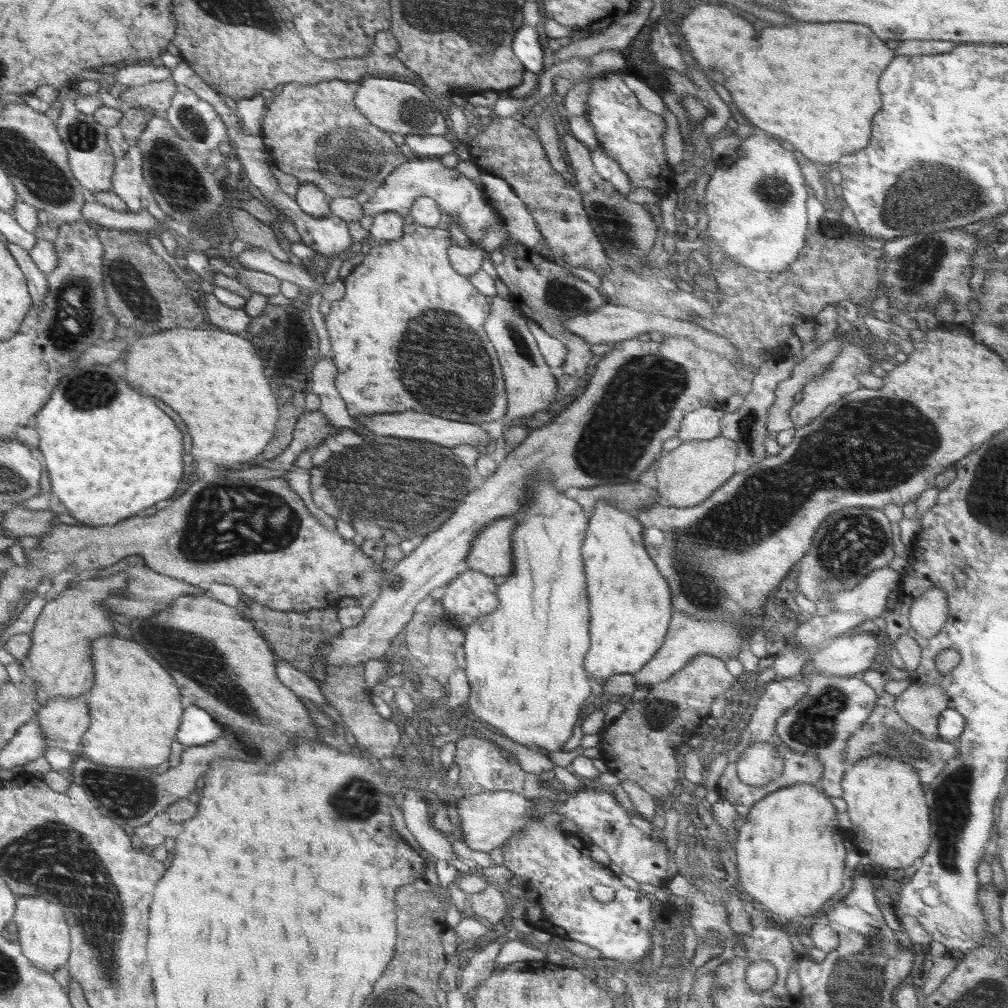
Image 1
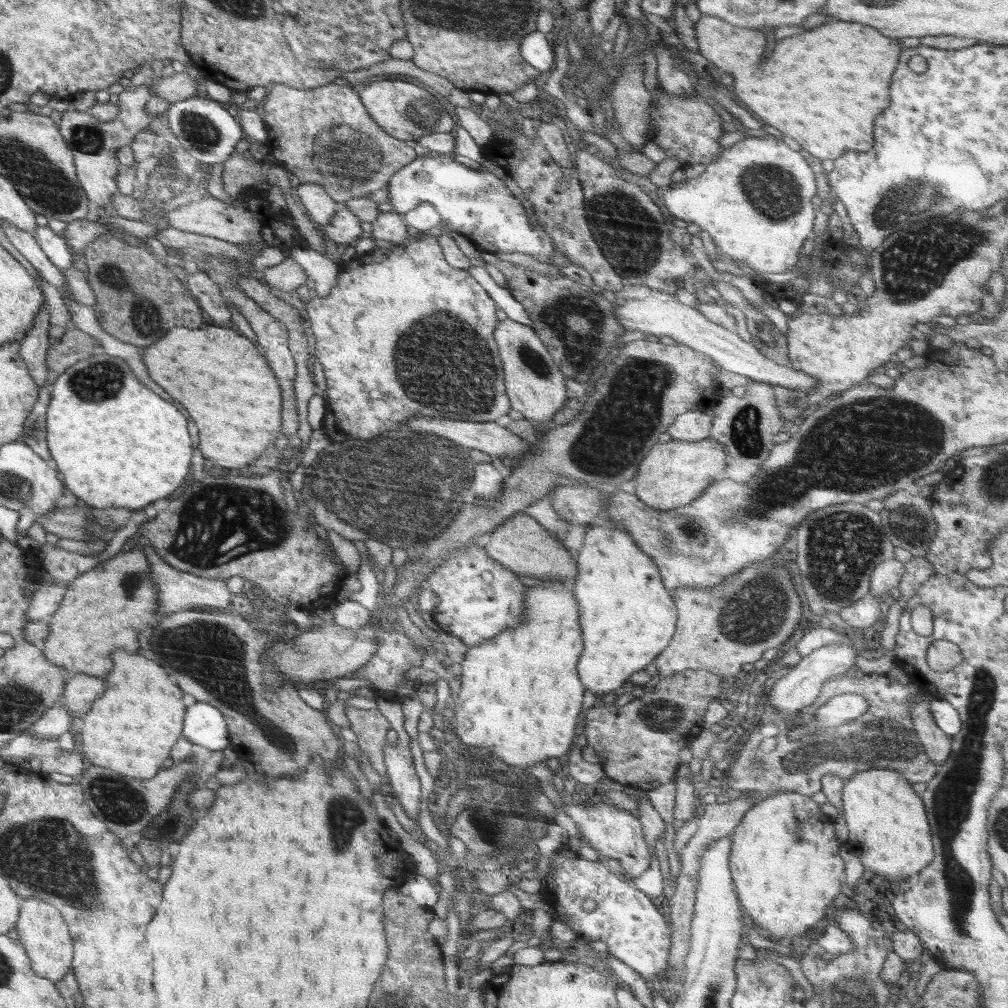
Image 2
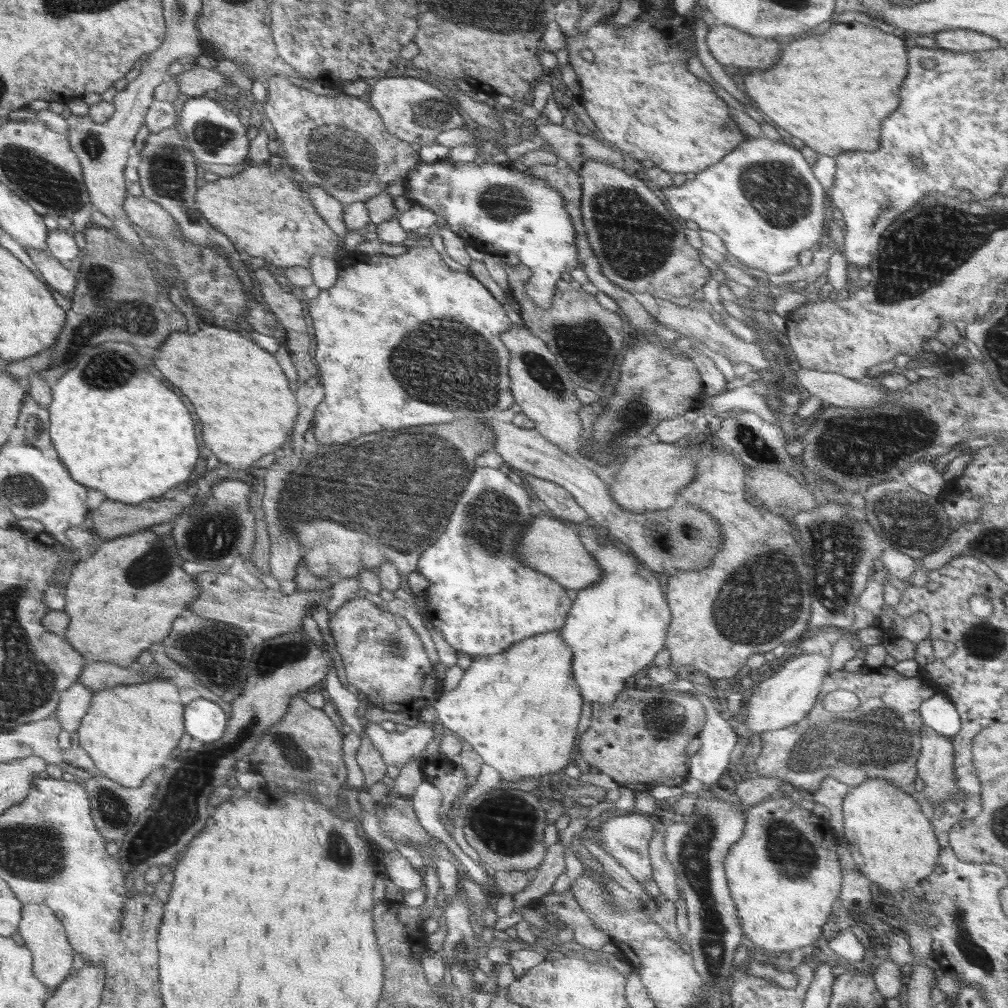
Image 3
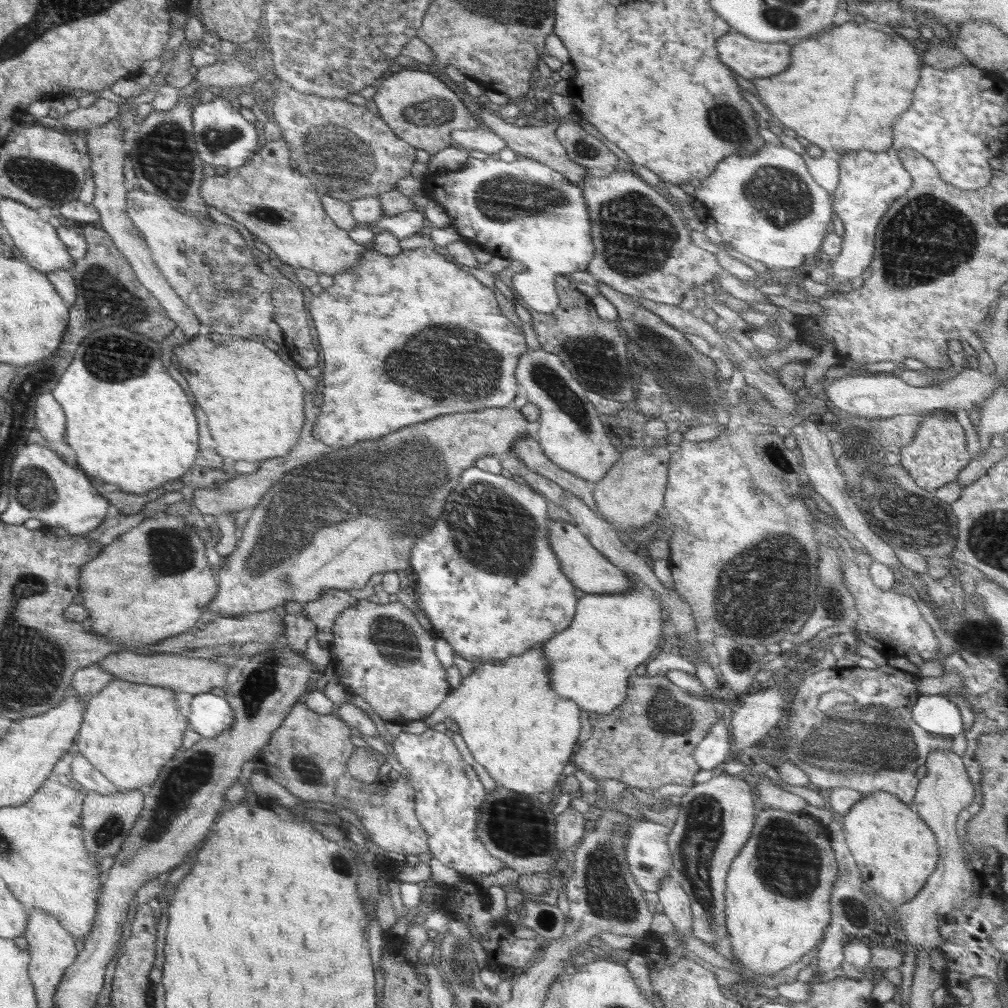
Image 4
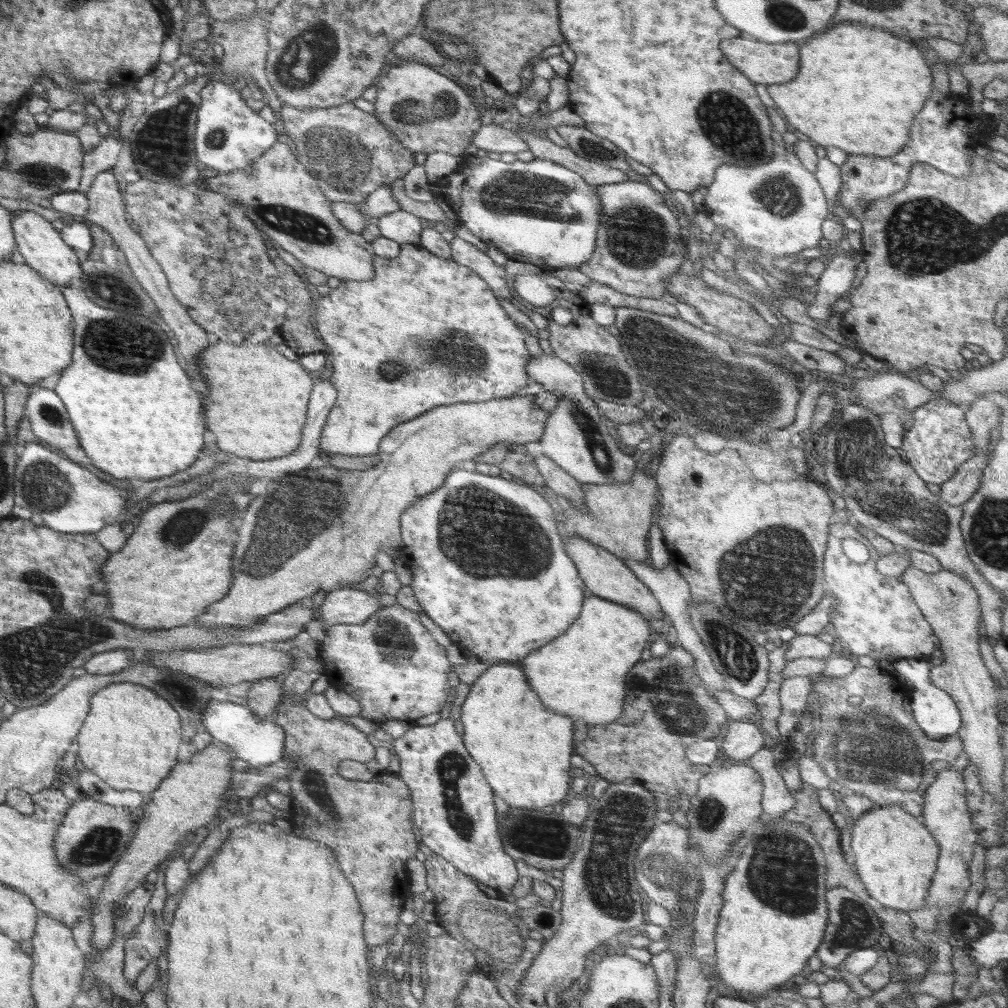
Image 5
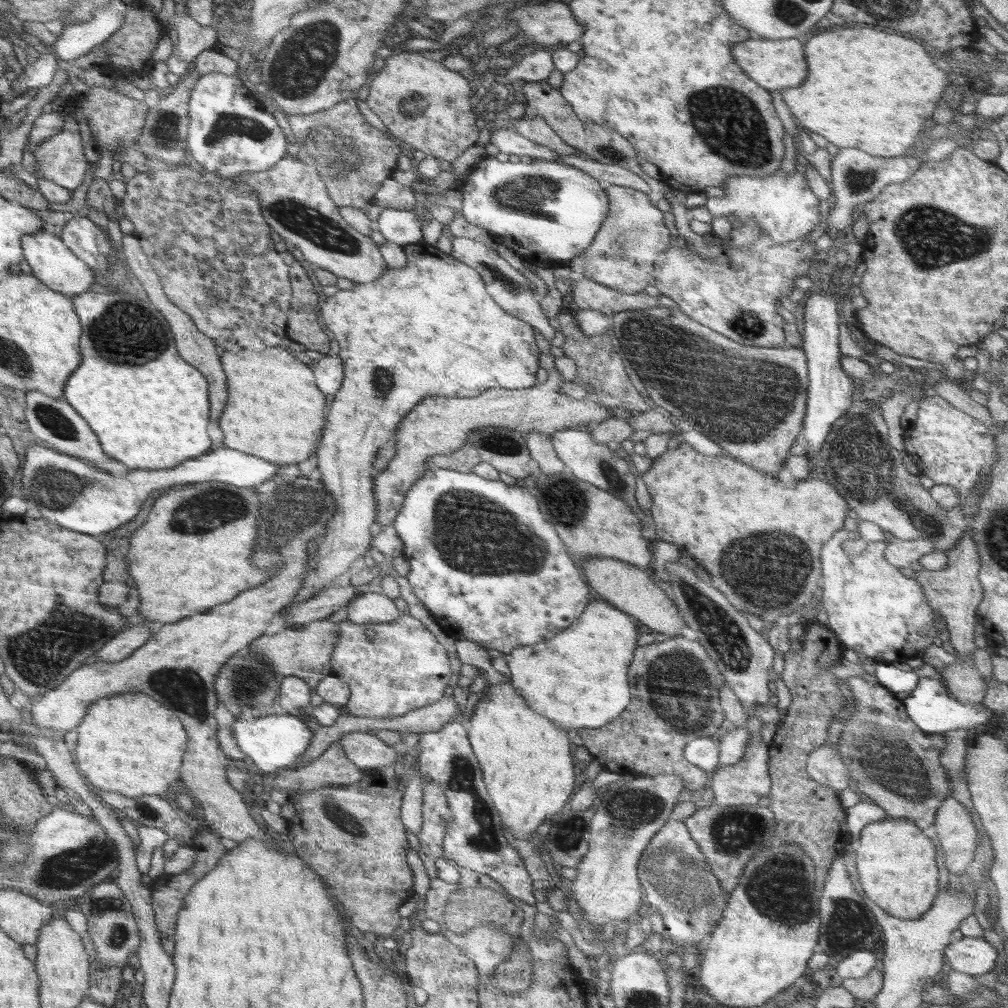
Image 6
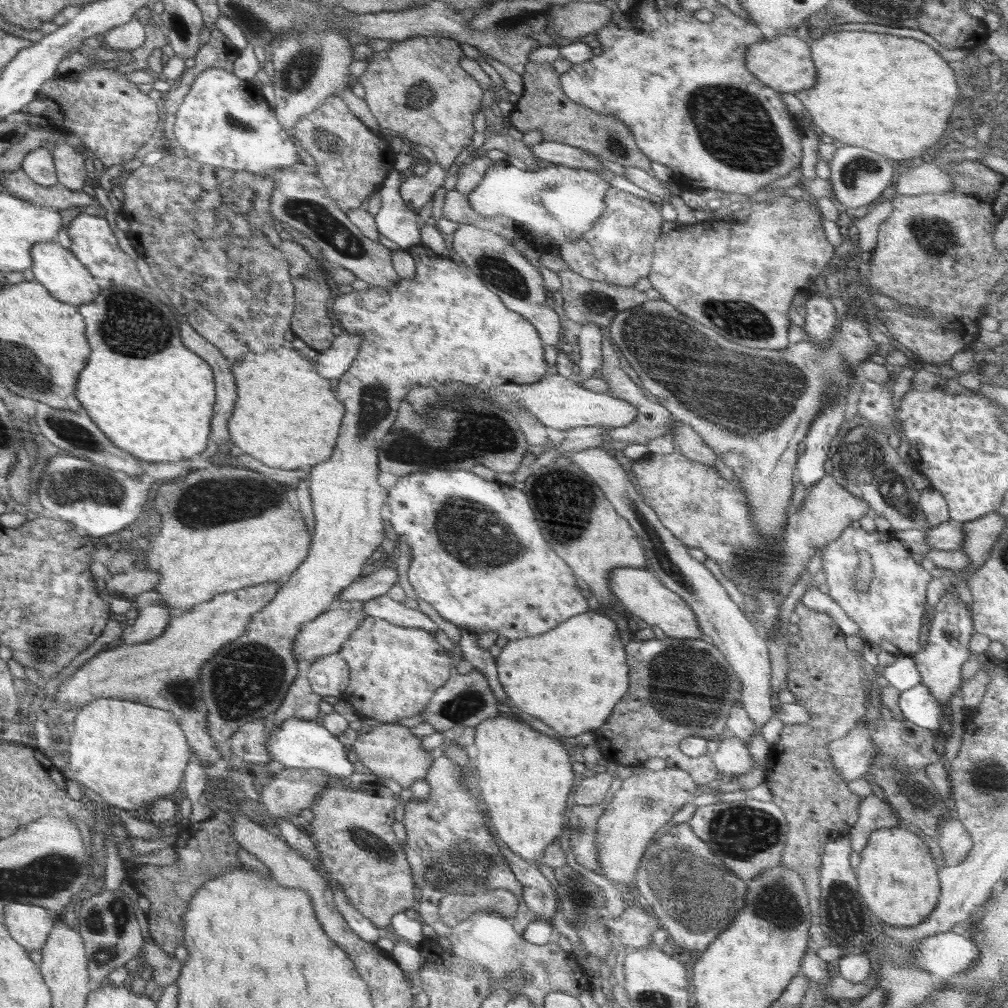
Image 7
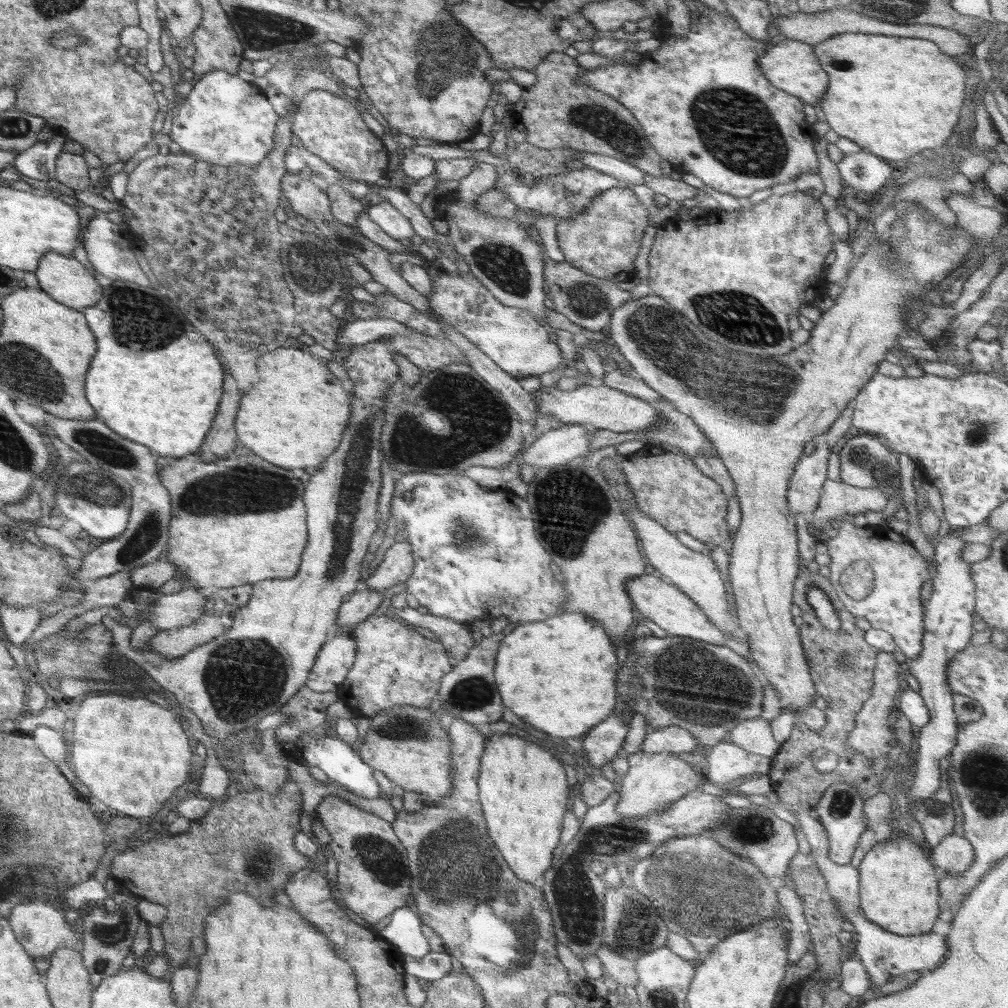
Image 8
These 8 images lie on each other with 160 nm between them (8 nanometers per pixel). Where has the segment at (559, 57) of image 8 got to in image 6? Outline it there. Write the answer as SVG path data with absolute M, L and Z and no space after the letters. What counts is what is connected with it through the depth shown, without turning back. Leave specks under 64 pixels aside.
M547 80L538 82L523 82L518 84L518 89L527 98L525 116L528 118L542 117L552 127L552 130L566 143L584 152L588 158L606 165L618 165L634 172L643 178L649 185L650 190L659 191L663 188L663 181L657 181L649 177L640 168L640 157L636 156L634 148L618 134L613 128L603 124L580 120L573 111L571 104L561 95L558 88L552 86Z

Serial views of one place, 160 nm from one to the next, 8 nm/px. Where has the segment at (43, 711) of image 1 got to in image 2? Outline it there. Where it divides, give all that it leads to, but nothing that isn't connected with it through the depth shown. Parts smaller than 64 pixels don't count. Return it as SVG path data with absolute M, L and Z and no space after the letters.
M78 672L76 675L68 677L65 690L58 702L63 703L65 709L76 717L76 720L72 721L69 733L76 735L80 732L80 722L90 712L92 704L106 690L107 683L102 676L90 676L89 674Z

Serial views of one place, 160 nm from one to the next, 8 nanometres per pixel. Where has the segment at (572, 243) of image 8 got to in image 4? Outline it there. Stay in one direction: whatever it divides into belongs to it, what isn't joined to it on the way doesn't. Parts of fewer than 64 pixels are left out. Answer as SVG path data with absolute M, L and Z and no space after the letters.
M614 168L615 171L609 172L607 175L586 175L583 178L584 190L583 197L587 204L589 219L590 219L590 237L592 237L592 243L594 244L594 256L589 262L587 271L597 279L598 282L604 283L604 285L610 286L617 291L623 292L628 296L638 299L639 297L652 300L656 303L668 304L677 306L682 301L682 297L686 292L690 292L694 287L708 287L712 279L720 277L725 273L722 266L718 265L715 254L711 254L706 250L702 250L695 246L690 239L690 227L687 225L687 218L683 213L678 213L674 210L674 206L670 202L662 197L656 190L646 183L638 174L634 174L631 171L624 171L623 169Z

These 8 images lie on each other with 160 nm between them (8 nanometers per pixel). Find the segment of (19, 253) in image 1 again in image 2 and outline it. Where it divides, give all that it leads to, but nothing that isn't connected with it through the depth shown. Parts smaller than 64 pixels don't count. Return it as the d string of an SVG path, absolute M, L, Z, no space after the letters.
M43 308L36 317L34 327L26 338L20 340L18 349L23 361L27 364L28 372L35 384L42 387L48 384L50 372L47 369L48 327L50 326L50 308Z

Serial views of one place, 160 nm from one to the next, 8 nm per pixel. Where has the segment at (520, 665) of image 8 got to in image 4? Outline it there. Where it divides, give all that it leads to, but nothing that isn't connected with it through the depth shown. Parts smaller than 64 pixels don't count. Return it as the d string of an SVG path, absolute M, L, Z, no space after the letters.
M626 572L633 587L616 594L580 593L574 618L568 628L543 644L550 664L551 688L574 700L590 714L606 716L626 698L628 678L658 648L665 613L654 591Z

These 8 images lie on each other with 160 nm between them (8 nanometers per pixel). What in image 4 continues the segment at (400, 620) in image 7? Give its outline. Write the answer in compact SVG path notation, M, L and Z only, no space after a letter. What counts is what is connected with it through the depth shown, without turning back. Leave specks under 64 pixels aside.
M326 591L318 599L303 603L308 620L315 624L315 637L324 649L331 649L334 639L334 624L342 612L350 607L358 606L356 597L352 597L349 591Z

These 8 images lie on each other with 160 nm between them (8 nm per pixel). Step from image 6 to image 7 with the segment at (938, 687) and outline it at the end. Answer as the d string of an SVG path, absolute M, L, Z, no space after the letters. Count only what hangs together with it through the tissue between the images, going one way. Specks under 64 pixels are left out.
M922 683L901 691L899 709L903 716L916 727L928 728L935 732L940 727L943 712L939 702L932 696L929 688Z

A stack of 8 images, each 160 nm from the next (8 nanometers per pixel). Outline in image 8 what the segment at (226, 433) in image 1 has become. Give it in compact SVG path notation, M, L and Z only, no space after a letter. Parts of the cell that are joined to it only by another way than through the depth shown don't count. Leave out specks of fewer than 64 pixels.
M279 348L278 351L272 351L270 354L260 357L259 364L260 384L256 384L256 388L252 388L252 392L244 392L244 408L240 408L240 420L236 420L236 432L240 432L240 442L246 448L250 448L254 454L258 454L264 460L268 460L268 462L272 462L276 466L282 466L282 468L306 469L309 466L319 466L320 462L324 462L334 452L334 448L340 444L342 432L345 432L346 422L349 422L348 418L352 414L352 402L348 400L348 394L344 392L342 382L322 362L318 362L316 358L304 354L303 348Z

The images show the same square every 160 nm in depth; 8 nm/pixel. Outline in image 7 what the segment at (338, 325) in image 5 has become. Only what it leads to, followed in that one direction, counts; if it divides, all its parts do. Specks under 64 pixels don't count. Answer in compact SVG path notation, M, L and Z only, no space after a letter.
M419 245L414 249L409 249L410 254L415 260L415 272L416 276L410 278L410 280L403 280L401 283L396 284L392 288L384 288L378 286L370 286L369 289L363 291L352 291L346 294L339 294L336 298L336 302L332 304L332 315L333 319L340 322L342 330L349 332L350 334L357 334L361 336L362 342L359 346L357 355L352 361L350 368L346 370L346 373L342 375L338 382L339 392L338 399L343 401L346 407L346 414L343 416L342 426L339 430L338 446L336 452L333 452L330 460L326 460L323 463L317 464L314 467L309 468L311 472L311 483L309 484L309 491L312 495L313 513L315 518L315 529L314 533L311 534L311 548L307 554L307 558L299 566L298 570L294 571L291 575L291 579L288 582L280 585L279 592L261 612L255 614L251 618L251 622L248 623L245 634L242 635L234 643L228 643L227 646L222 647L216 654L215 658L210 659L204 666L200 673L200 684L203 685L202 696L204 704L207 705L208 715L208 733L211 734L211 738L216 740L217 743L226 744L226 740L236 734L244 724L249 724L250 721L263 720L276 712L278 707L281 705L288 687L292 684L296 675L302 674L302 665L298 661L298 657L294 655L294 644L296 638L304 624L310 623L320 617L324 610L329 610L328 606L336 600L336 596L340 596L346 588L350 587L354 580L362 574L362 566L364 562L374 554L374 550L378 549L378 544L382 542L382 516L380 516L380 510L386 502L386 490L376 482L376 476L378 476L378 461L376 458L376 450L379 450L378 446L382 446L383 440L391 432L391 428L398 421L399 408L402 406L402 402L410 394L411 389L416 385L424 386L442 386L446 384L448 380L458 380L460 383L466 385L478 385L484 387L493 387L496 385L506 384L520 384L528 385L539 382L547 373L546 361L544 361L544 344L542 339L539 337L538 331L534 328L534 325L517 314L516 312L508 310L504 304L500 301L499 296L493 293L490 288L487 288L474 272L471 272L466 266L460 266L456 264L450 258L444 258L436 253L423 248Z

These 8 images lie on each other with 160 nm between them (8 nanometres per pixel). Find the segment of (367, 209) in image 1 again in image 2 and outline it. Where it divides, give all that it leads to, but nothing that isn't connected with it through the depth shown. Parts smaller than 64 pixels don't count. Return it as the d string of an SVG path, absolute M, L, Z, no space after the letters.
M426 154L408 163L388 183L388 202L401 216L420 203L433 204L442 222L450 223L450 230L465 235L478 251L522 253L559 269L568 263L568 258L556 251L543 224L535 218L536 225L530 225L522 203L512 195L504 181L486 170L475 170L454 161L451 154Z

